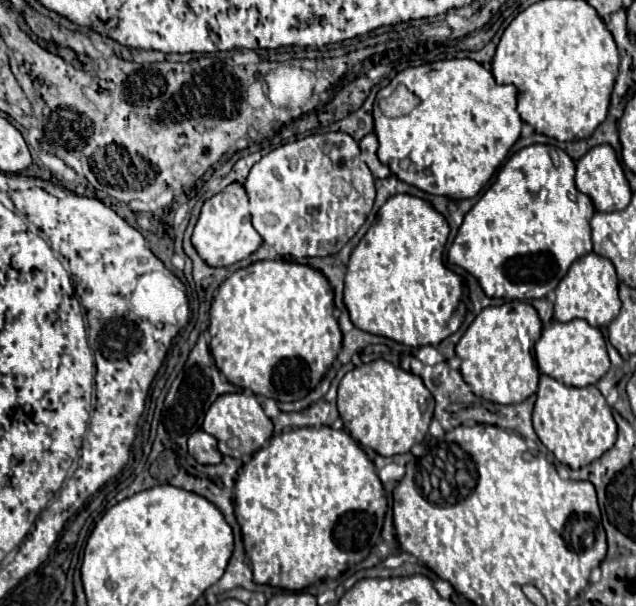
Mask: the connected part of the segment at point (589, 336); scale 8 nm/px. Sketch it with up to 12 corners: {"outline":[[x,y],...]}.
{"outline":[[554,321],[536,341],[540,373],[572,387],[610,369],[600,329]]}

